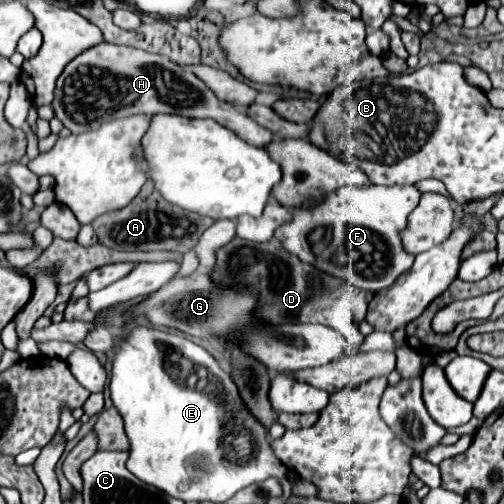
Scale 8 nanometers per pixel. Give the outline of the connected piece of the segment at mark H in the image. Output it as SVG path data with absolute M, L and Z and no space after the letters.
M106 41L80 53L66 65L56 81L52 107L56 117L64 123L63 126L56 117L49 122L54 134L59 134L64 127L68 127L72 133L84 133L96 129L106 119L126 117L134 113L170 113L190 119L210 117L224 127L236 131L244 141L256 147L264 147L274 139L268 129L260 127L248 113L240 111L236 105L218 99L212 89L202 83L202 79L192 75L192 71L184 69L182 65L170 61L164 55L148 53L136 47L120 47Z

